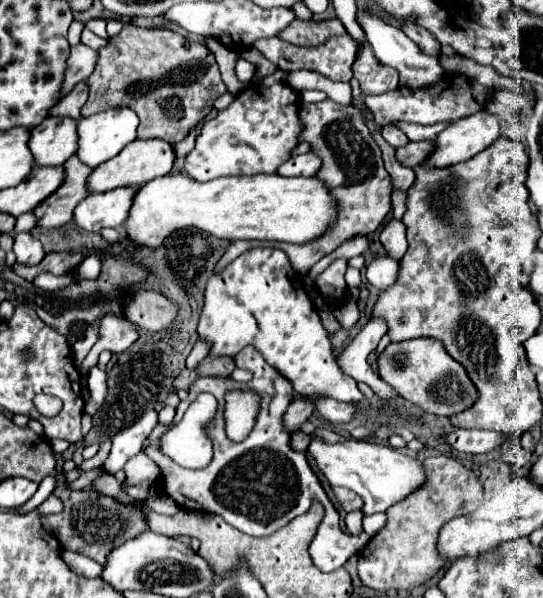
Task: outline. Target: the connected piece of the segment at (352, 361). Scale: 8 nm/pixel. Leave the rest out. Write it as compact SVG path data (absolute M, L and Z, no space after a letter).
M370 319L364 325L364 329L336 357L340 369L356 379L356 373L360 373L364 367L370 367L366 359L378 347L378 341L384 333L386 333L386 323L382 319Z

